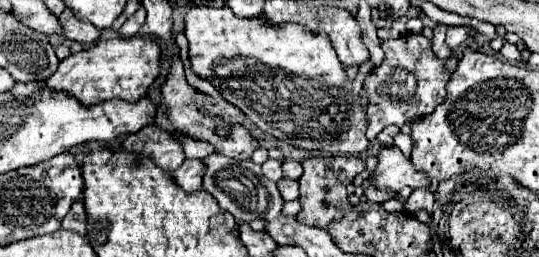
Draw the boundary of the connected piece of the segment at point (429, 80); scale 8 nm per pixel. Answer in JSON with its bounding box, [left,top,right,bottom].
[364,34,458,140]

